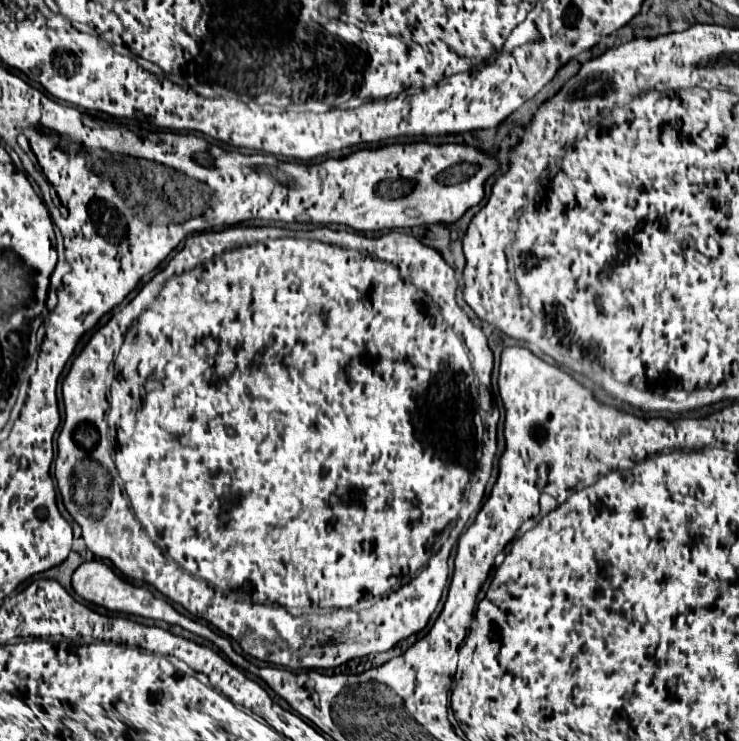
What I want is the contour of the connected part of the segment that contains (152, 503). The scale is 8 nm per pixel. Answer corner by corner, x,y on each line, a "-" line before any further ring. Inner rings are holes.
326,226
309,231
288,231
288,229
280,229
280,227
228,227
224,231
208,231
208,233
188,237
184,249
160,273
156,273
150,279
150,283
146,283
140,289
140,293
126,307
118,309
112,315
112,319
92,335
88,345
74,359
74,363
72,363
68,375
64,377
64,383
62,383
62,395
64,395
68,419
64,421
64,427
61,428
60,437
58,437
58,455
55,459
54,475
57,481
57,489
60,489
62,499
64,499
64,507
74,517
74,521
82,527
82,537
84,537
88,549
102,559
110,559
126,577
154,585
164,597
182,605
190,615
212,623
224,635
238,641
244,653
248,653
248,655
252,655
260,661
282,665
282,667
288,667
288,669
330,669
330,667
338,667
338,665
342,665
342,663
346,663
354,657
366,657
366,655
372,655
372,653
388,651
394,645
398,645
400,641
408,639
412,633
422,631
426,627
430,615
434,613
434,609
440,601
442,589
448,581
450,551
452,551
454,543
457,543
459,536
467,528
467,522
472,512
477,511
481,506
486,483
488,483
490,471
492,471
492,461
494,461
494,455
496,455
498,409
492,407
490,411
484,411
478,403
478,397
480,397
478,387
490,385
492,351
486,343
482,328
468,319
465,307
456,305
456,291
459,286
454,269
442,259
442,255
436,249
426,247
416,237
410,237
410,235
404,235
404,233
386,233
382,237
368,239
358,232
334,231
326,229
-
84,425
88,429
86,433
98,435
92,451
86,451
82,445
78,445
78,441
74,437
-
110,447
114,447
114,469
110,467
-
110,471
118,471
118,479
122,479
122,487
118,487
118,483
114,483
114,487
110,487

